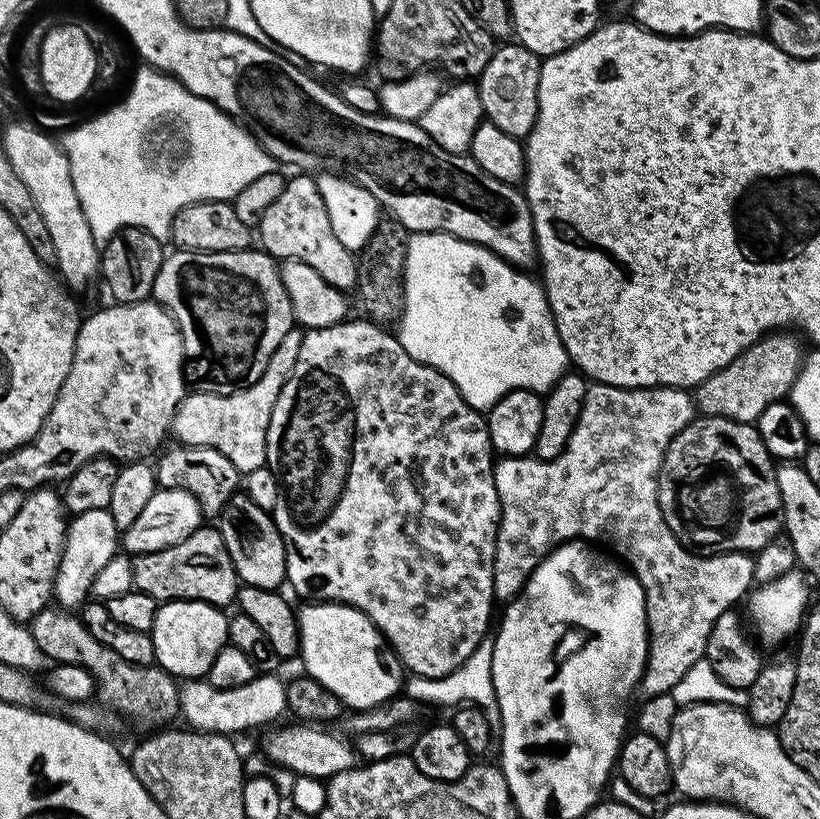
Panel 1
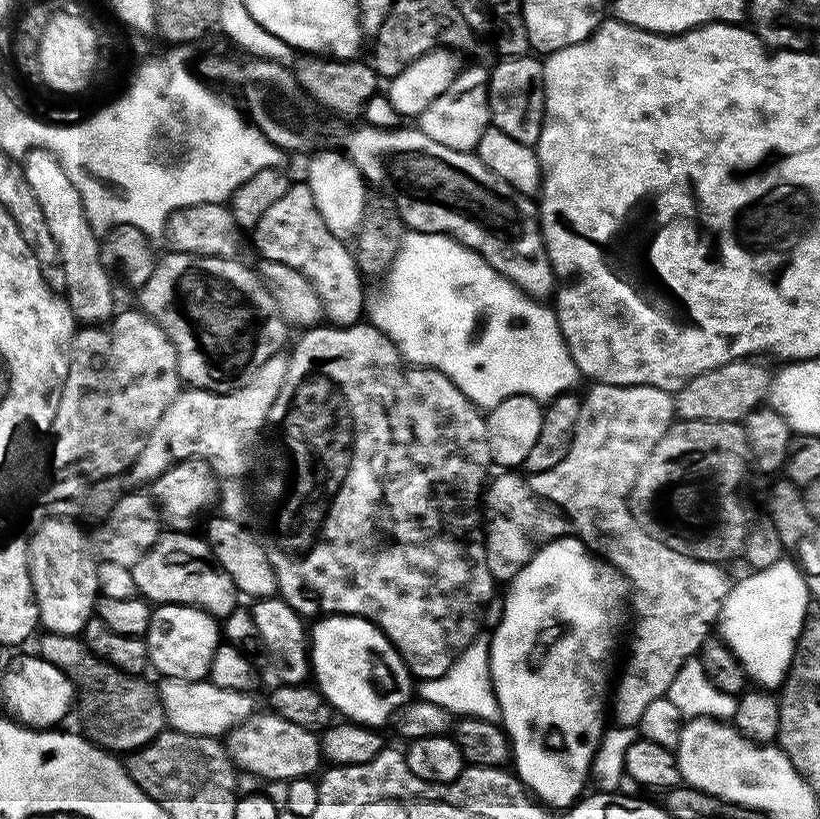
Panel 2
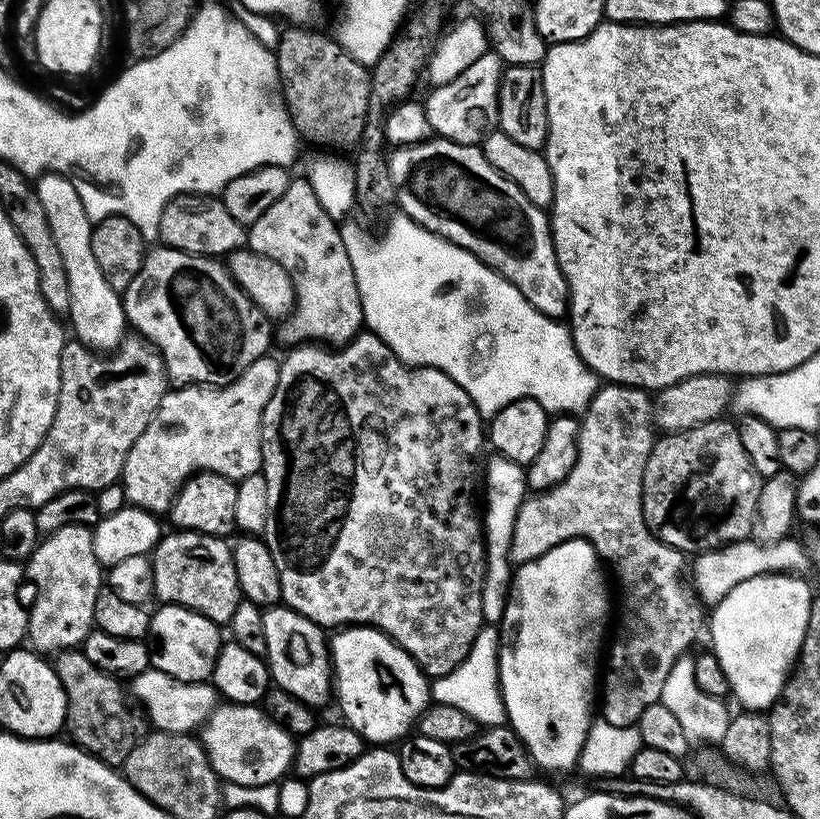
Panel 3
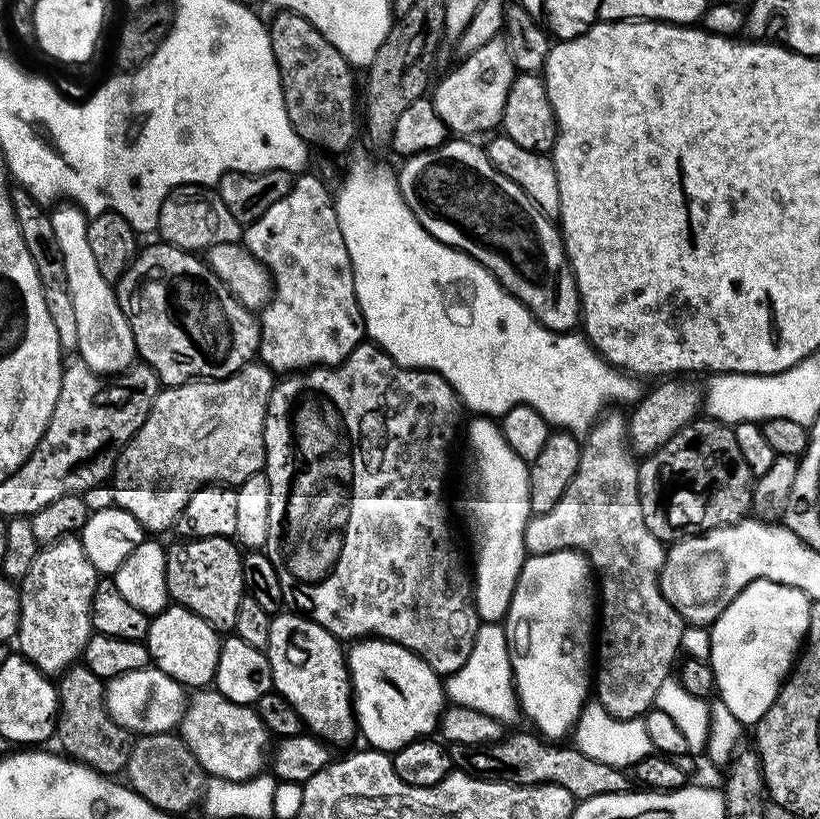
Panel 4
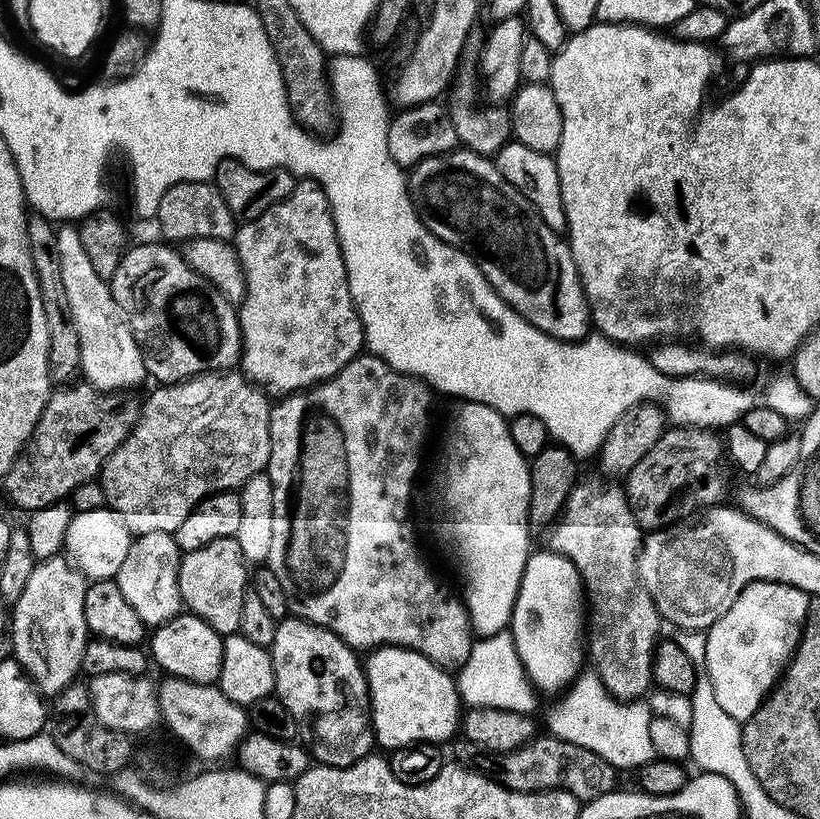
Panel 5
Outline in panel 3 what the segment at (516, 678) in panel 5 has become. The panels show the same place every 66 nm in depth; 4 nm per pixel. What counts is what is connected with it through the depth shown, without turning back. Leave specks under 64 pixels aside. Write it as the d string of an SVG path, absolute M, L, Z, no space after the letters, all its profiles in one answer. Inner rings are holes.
M492 626L481 628L468 656L453 672L435 677L430 684L430 696L437 704L458 706L466 710L477 725L498 728L505 723L504 699L500 693L500 645L501 637Z

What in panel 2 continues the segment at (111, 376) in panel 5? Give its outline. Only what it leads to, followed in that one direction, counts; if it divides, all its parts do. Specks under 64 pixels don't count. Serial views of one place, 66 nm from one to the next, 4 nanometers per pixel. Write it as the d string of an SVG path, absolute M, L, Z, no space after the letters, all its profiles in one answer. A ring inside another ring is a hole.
M33 150L28 153L27 156L25 156L22 160L23 166L24 166L24 173L26 174L26 178L30 178L30 187L34 190L34 195L38 197L38 203L42 206L42 214L46 214L46 223L50 226L50 234L54 238L54 242L56 243L55 251L57 253L60 252L60 264L62 267L64 267L64 280L66 283L69 284L70 287L76 288L81 284L80 293L77 294L75 304L74 304L74 311L79 317L81 321L84 322L96 322L99 320L96 320L99 318L99 316L104 316L103 318L108 318L113 315L114 307L112 308L112 292L110 289L108 289L108 272L106 269L104 269L104 264L102 261L100 261L100 248L102 252L102 244L99 244L98 241L98 234L95 230L91 228L90 222L87 221L86 218L86 210L83 208L83 202L82 198L79 197L78 190L74 188L74 183L70 182L70 179L67 178L65 170L63 170L62 166L59 164L59 162L55 159L55 157L52 156L51 152L46 151L39 151L39 150Z

